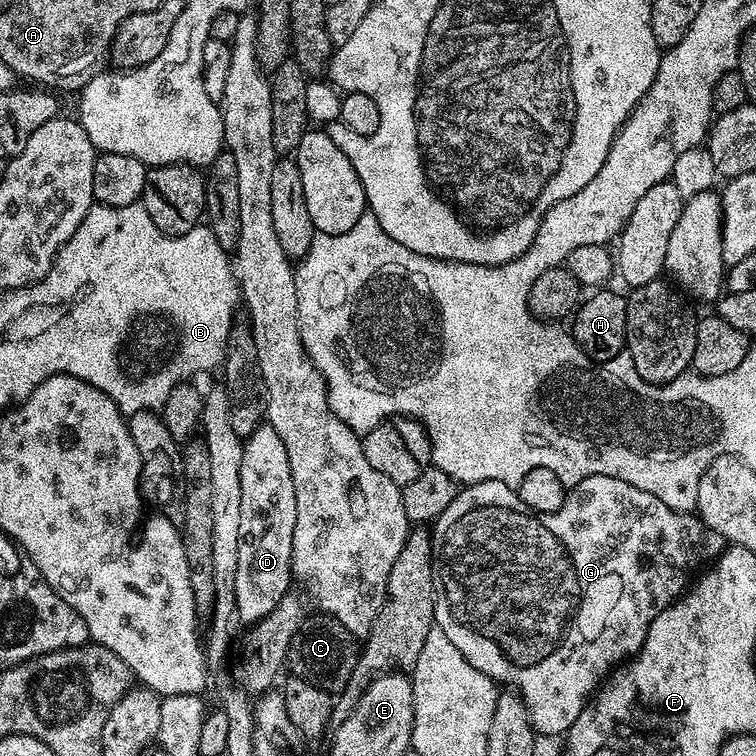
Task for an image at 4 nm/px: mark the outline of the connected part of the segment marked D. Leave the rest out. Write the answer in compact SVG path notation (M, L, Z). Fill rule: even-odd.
M267 422L261 424L252 431L243 441L244 449L242 450L241 462L241 517L239 519L238 529L238 566L237 574L234 577L234 598L236 599L235 615L239 623L244 626L257 624L270 610L274 610L282 602L282 598L289 595L291 584L294 584L292 574L292 547L294 546L294 521L298 518L298 498L294 498L294 474L290 474L290 458L286 458L286 446L282 438L278 438L278 430L274 430Z

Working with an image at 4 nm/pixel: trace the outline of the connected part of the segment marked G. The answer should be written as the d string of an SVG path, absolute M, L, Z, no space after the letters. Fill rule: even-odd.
M606 474L587 476L582 478L582 482L571 485L562 506L558 506L558 510L553 512L529 512L526 502L522 502L519 491L514 490L510 484L503 484L497 480L469 484L457 491L454 502L450 502L450 506L446 506L443 514L431 525L430 535L432 591L436 598L435 627L440 628L442 634L450 638L450 642L454 642L457 650L462 650L462 658L466 658L466 662L470 662L474 670L482 670L482 674L496 681L497 685L507 686L524 699L532 728L541 737L563 737L568 733L570 726L574 726L578 714L582 714L582 710L609 673L625 660L635 656L636 651L644 645L644 639L648 637L650 630L650 622L654 622L654 618L658 618L662 610L666 610L673 602L679 600L693 583L697 573L718 559L726 547L722 534L705 526L699 515L670 510L670 506L666 506L666 502L661 502L659 498L654 498L654 494L646 494L646 490L638 490L638 486L622 482L622 478L606 478Z

